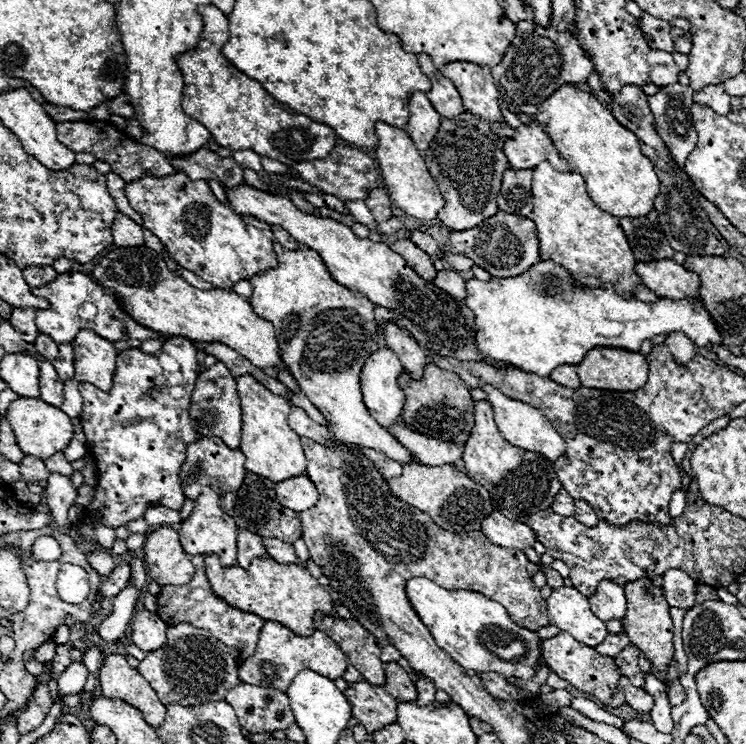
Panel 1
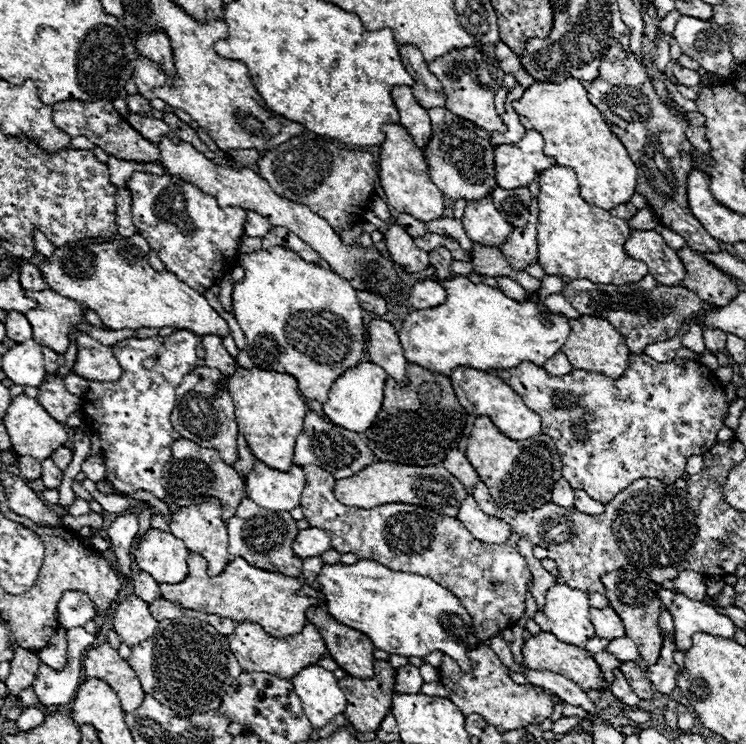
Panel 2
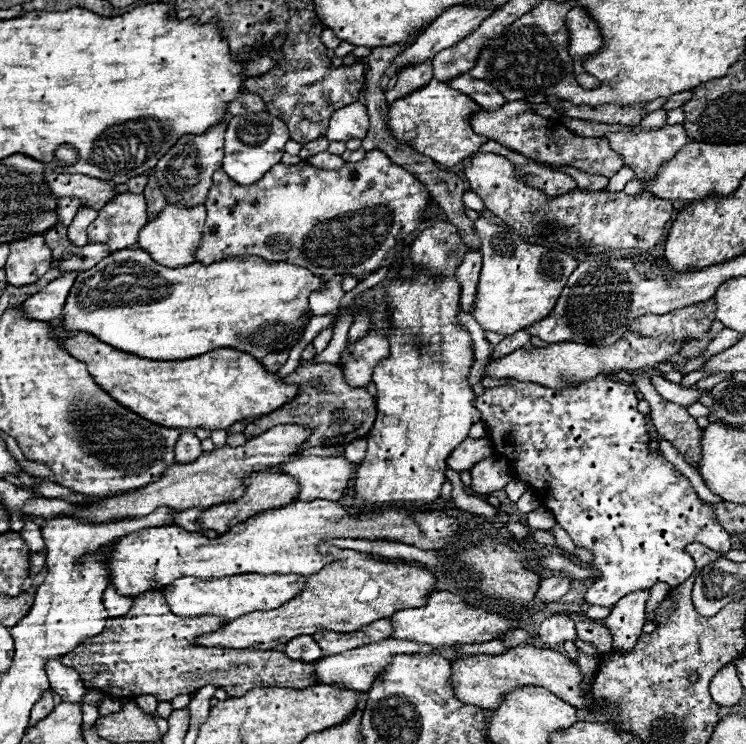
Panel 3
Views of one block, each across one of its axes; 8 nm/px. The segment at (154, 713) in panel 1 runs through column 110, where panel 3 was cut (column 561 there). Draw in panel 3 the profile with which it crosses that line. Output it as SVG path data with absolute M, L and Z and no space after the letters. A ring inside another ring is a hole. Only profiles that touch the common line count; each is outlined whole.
M516 646L500 656L476 654L476 656L468 656L452 662L452 686L456 690L456 696L466 704L476 704L480 708L490 708L490 710L498 708L508 692L524 686L546 688L554 692L558 698L562 698L564 702L584 712L600 710L602 706L592 696L590 700L586 698L582 690L582 682L584 682L584 676L580 672L580 666L568 660L564 654L550 648Z

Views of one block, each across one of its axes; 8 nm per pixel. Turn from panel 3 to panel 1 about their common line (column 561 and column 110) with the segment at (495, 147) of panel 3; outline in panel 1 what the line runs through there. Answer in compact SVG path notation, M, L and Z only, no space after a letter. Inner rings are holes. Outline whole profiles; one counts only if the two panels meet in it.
M110 172L110 174L106 176L106 185L108 192L114 198L114 202L116 203L119 211L132 218L132 220L134 220L136 223L141 224L142 219L138 213L135 212L132 207L130 207L128 199L126 198L124 192L124 180L120 180L116 174L112 174L112 172Z

